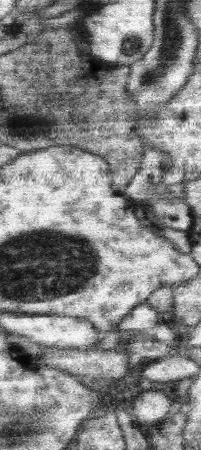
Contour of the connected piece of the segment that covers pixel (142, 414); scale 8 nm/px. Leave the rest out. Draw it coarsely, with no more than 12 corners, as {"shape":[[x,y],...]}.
{"shape":[[143,390],[133,403],[137,423],[147,429],[172,409],[162,390]]}

